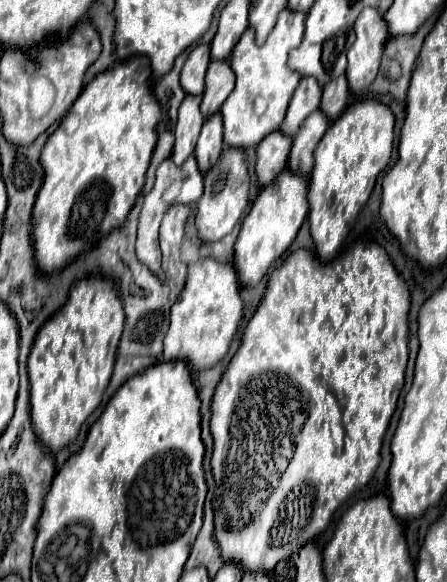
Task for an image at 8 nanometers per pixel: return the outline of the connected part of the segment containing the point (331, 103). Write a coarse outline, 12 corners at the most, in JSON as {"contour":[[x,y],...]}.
{"contour":[[344,75],[324,85],[320,111],[334,121],[348,103]]}

